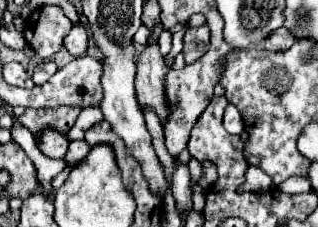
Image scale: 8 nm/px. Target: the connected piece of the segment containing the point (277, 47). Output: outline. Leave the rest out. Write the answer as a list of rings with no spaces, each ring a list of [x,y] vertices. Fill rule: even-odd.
[[[282,29],[274,31],[268,39],[266,39],[266,51],[288,51],[294,45],[294,35],[290,35],[290,31]]]

